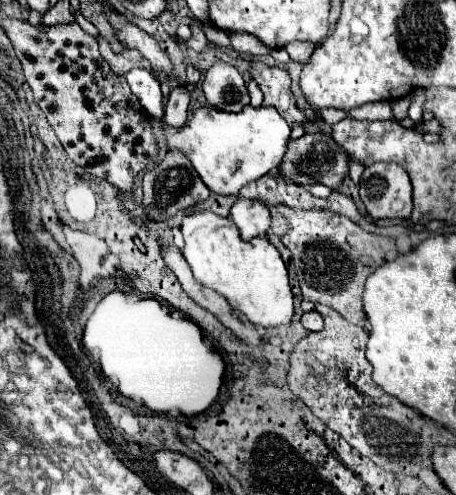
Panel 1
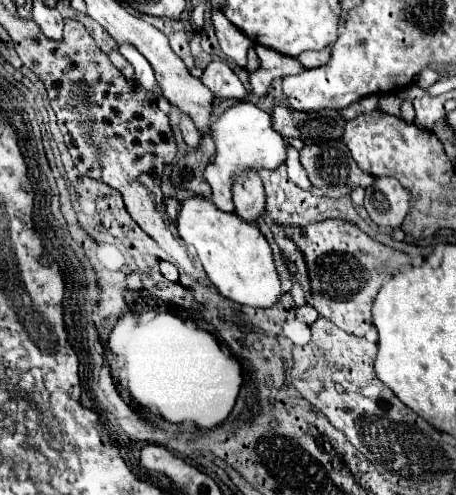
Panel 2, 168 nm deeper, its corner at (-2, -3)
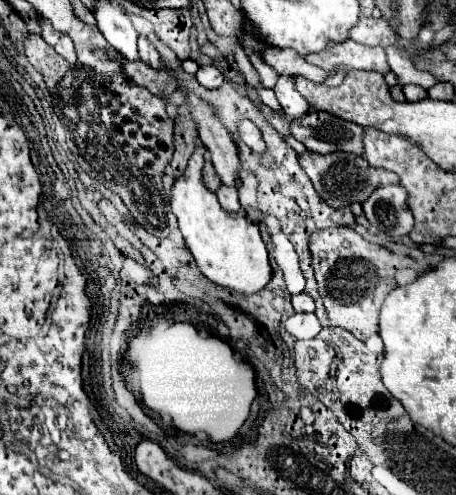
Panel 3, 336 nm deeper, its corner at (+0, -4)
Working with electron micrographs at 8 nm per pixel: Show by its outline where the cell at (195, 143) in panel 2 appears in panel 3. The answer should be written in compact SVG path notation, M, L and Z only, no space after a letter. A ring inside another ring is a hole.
M196 144L196 150L190 156L184 176L180 176L174 182L170 200L172 212L178 218L178 226L186 240L188 250L192 252L198 268L210 282L246 296L256 294L262 288L266 288L266 284L272 280L272 268L268 262L266 244L262 242L260 230L254 222L250 222L240 212L236 214L224 212L216 200L216 194L206 190L200 178L200 170L204 166L204 154L206 154L204 144Z

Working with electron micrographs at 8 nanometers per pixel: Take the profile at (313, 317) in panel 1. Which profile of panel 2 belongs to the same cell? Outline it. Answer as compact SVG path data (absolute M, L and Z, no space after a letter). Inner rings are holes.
M306 303L306 305L302 305L302 307L296 307L296 319L312 325L312 323L318 319L318 313L316 313L316 309L314 309L312 305Z

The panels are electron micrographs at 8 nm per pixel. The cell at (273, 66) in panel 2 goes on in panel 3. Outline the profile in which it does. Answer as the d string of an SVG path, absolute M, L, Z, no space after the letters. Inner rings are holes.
M268 46L262 52L262 60L280 75L302 76L302 78L308 78L312 82L320 82L326 76L326 70L320 70L320 68L304 62L304 58L298 56L290 48L282 50L282 48Z

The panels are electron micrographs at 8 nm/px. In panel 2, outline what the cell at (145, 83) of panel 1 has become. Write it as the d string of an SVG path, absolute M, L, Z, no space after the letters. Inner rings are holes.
M128 49L128 51L126 51L126 59L132 63L132 67L134 67L134 71L136 71L136 83L140 83L146 91L154 93L156 77L154 77L154 71L152 71L150 63L146 61L146 57L140 55L136 49Z

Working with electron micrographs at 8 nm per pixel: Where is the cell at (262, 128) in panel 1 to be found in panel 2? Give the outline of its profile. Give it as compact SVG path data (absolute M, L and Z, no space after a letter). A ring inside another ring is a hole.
M236 103L226 109L212 125L212 139L216 143L216 161L206 167L206 181L212 187L212 201L218 209L232 213L232 181L246 169L278 169L286 161L286 145L280 133L274 131L270 115L254 103Z

